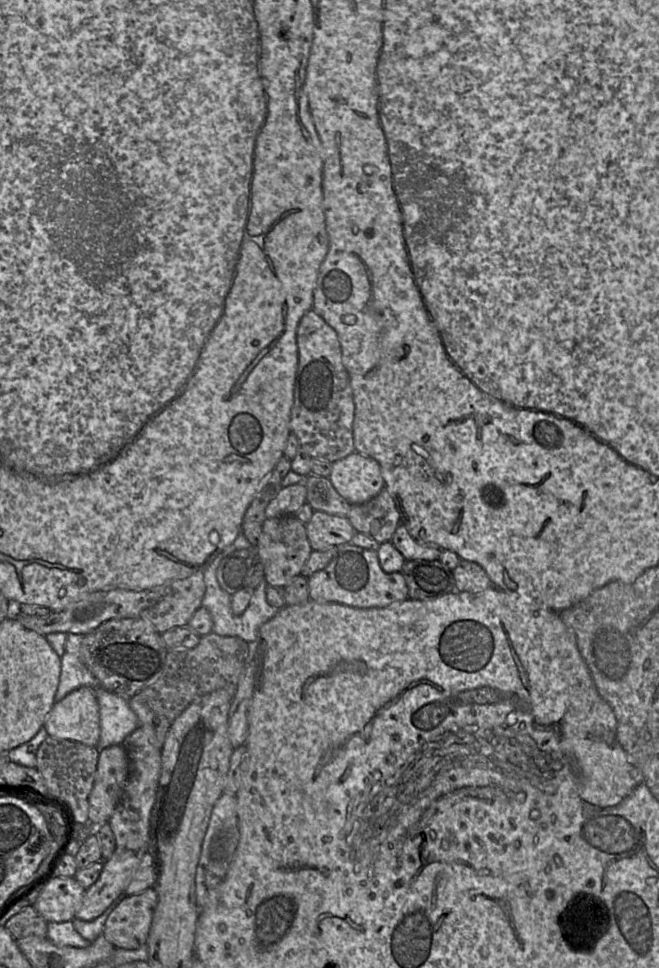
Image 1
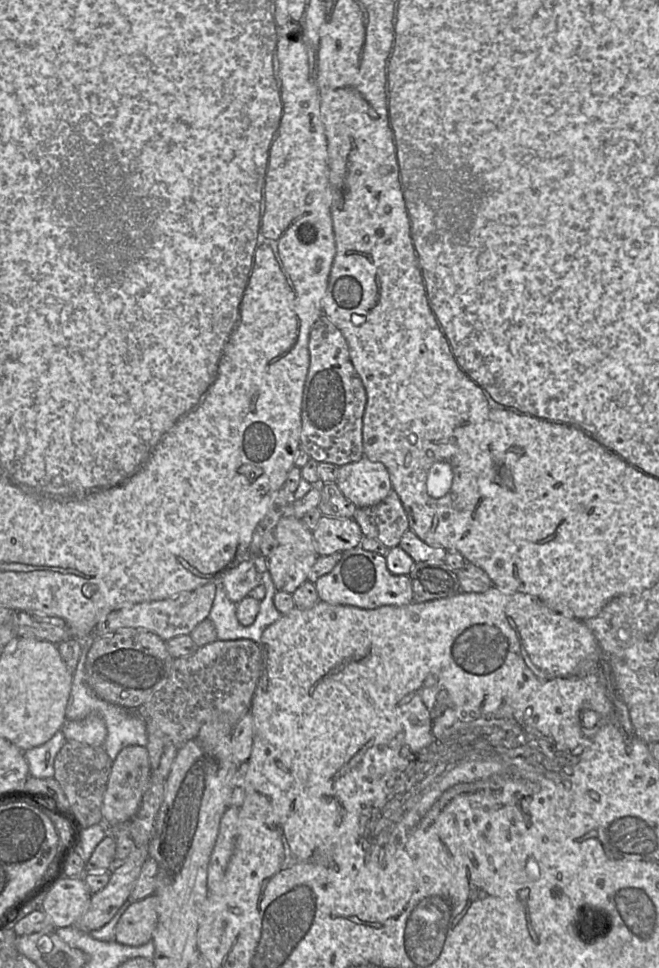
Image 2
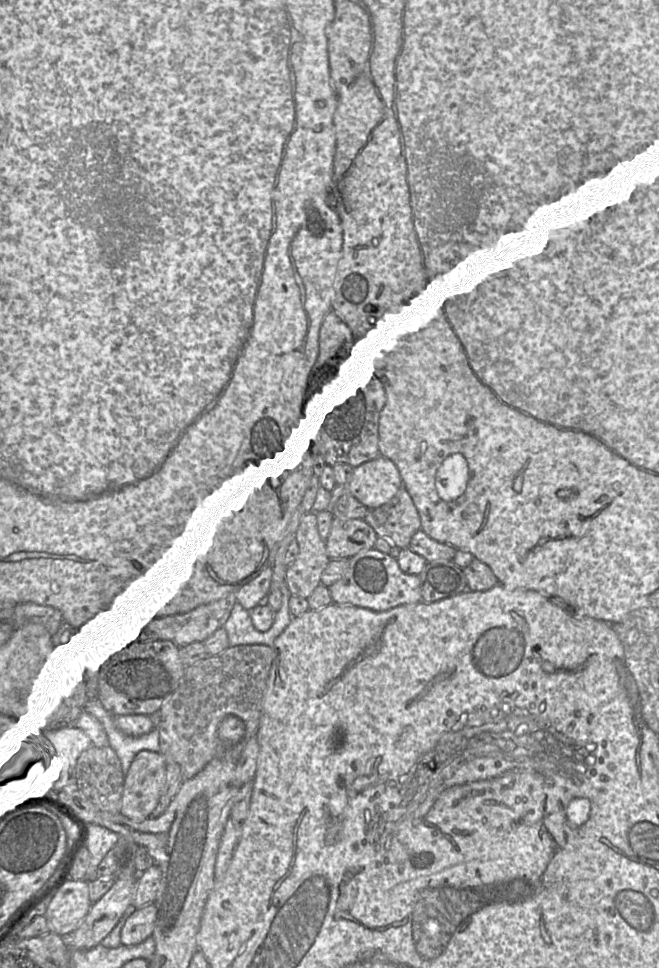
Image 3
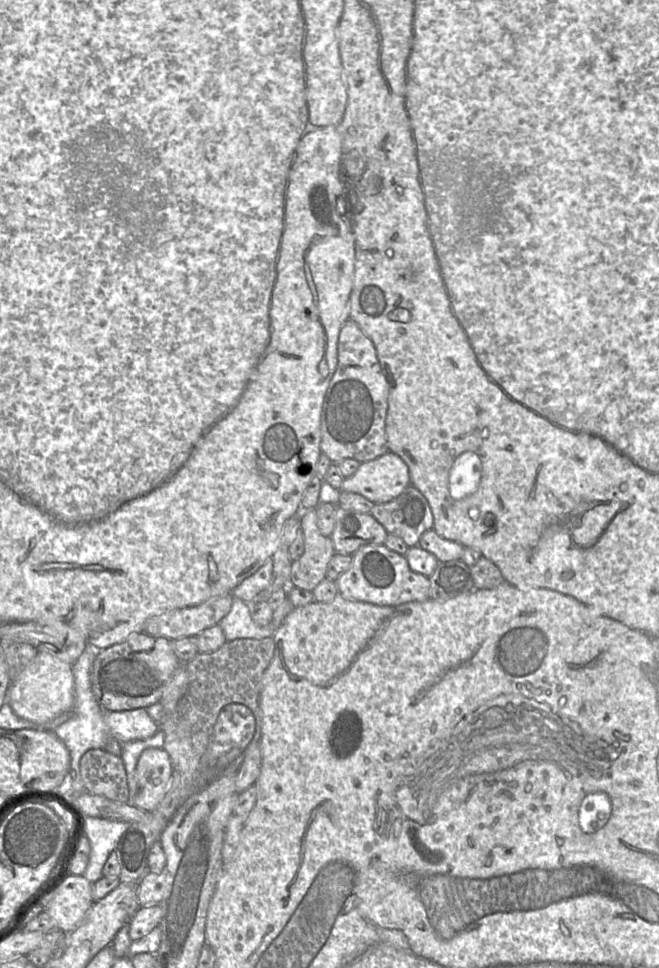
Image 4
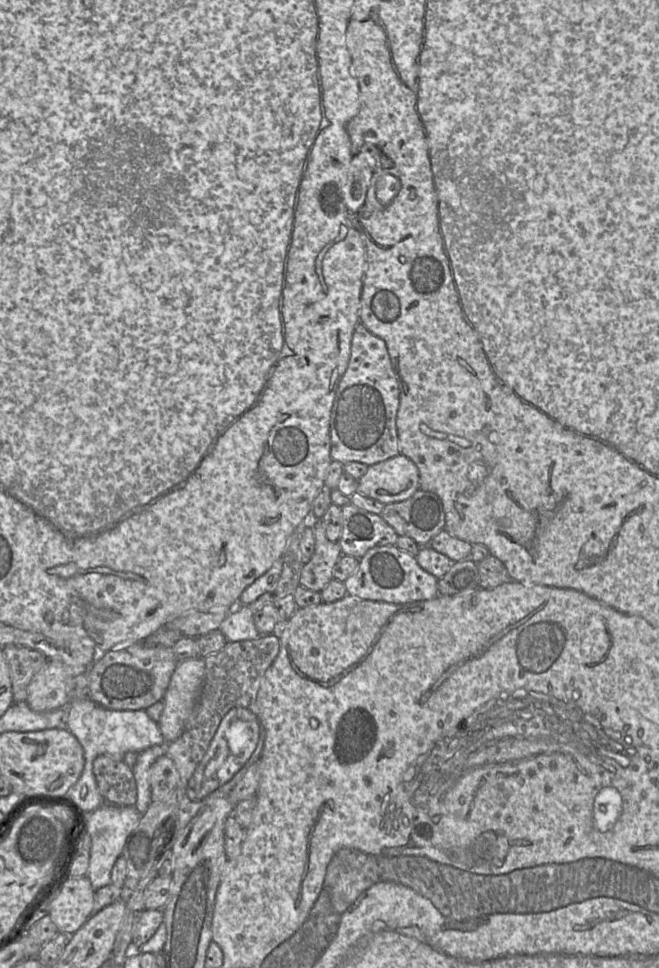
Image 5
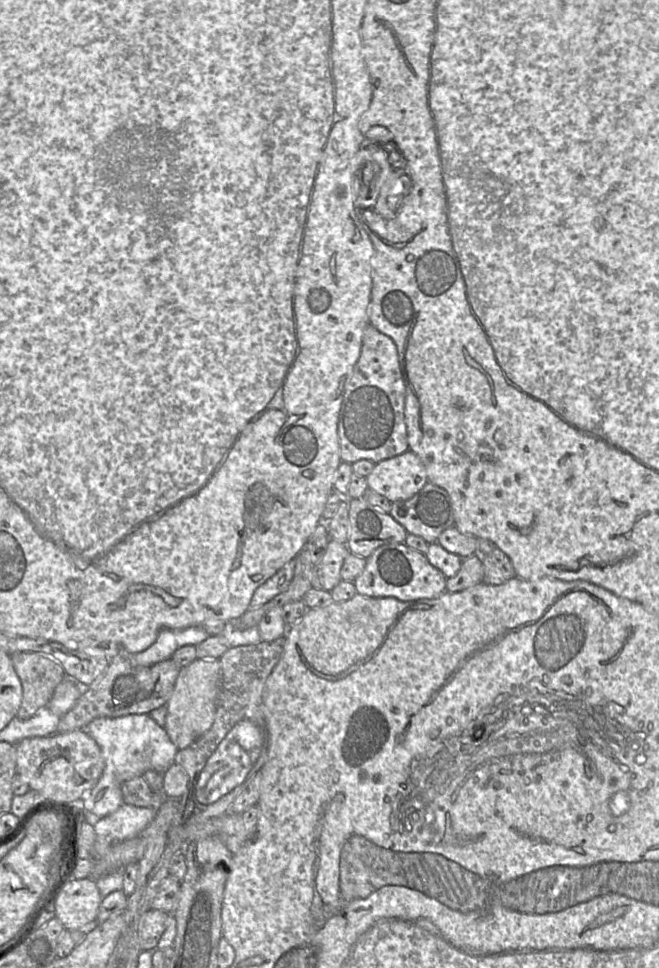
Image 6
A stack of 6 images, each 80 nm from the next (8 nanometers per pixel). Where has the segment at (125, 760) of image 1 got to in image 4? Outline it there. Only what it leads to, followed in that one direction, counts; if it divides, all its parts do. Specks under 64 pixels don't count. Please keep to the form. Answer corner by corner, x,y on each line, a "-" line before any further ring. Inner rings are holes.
147,748
136,766
138,792
132,804
143,811
152,811
168,791
173,766
168,753
159,748

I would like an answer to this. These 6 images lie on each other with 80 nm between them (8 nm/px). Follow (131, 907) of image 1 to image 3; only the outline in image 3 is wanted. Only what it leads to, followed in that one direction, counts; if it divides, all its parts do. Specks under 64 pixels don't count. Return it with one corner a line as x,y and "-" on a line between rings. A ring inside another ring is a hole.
156,903
137,908
121,930
121,944
135,945
152,936
157,921

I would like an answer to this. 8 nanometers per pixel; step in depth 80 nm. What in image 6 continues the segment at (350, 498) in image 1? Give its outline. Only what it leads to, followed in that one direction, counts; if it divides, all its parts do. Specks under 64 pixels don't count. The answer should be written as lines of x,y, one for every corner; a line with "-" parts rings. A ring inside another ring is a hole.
409,450
376,463
366,481
368,490
393,503
417,494
428,483
428,478
421,459

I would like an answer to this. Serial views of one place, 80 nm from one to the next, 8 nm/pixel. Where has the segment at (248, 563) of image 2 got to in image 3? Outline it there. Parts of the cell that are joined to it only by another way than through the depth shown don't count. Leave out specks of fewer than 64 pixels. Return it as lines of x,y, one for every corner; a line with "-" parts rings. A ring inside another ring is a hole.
263,559
256,570
238,585
235,593
236,602
245,609
253,608
267,592
270,592
271,577
272,569
269,562

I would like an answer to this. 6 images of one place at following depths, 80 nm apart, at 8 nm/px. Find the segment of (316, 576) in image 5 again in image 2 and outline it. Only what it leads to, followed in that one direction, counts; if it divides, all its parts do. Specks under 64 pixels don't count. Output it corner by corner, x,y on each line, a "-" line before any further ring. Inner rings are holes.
283,516
275,526
274,537
275,546
266,557
267,569
277,590
292,594
308,580
309,572
319,556
314,546
312,531
302,519

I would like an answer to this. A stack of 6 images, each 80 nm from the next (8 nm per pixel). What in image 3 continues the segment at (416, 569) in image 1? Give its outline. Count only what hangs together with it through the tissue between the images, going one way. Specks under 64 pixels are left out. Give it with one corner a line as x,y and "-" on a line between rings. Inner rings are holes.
452,560
426,562
418,575
421,601
432,603
467,591
467,580
462,568

